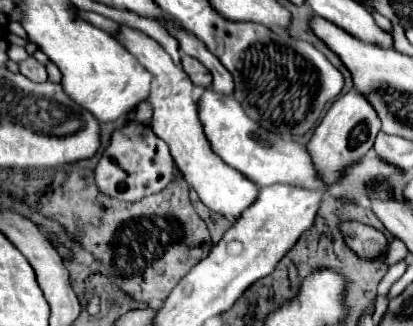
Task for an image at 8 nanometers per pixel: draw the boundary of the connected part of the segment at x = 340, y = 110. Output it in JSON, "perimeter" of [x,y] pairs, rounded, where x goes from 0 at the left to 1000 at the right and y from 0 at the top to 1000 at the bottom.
{"perimeter":[[[852,276],[838,294],[823,294],[799,325],[775,387],[760,399],[751,436],[741,442],[741,460],[746,472],[755,472],[755,503],[765,503],[775,546],[785,546],[785,558],[814,558],[814,534],[823,534],[823,521],[838,521],[843,509],[881,485],[881,472],[906,448],[906,423],[915,405],[920,405],[920,368],[906,331],[872,282]]]}

